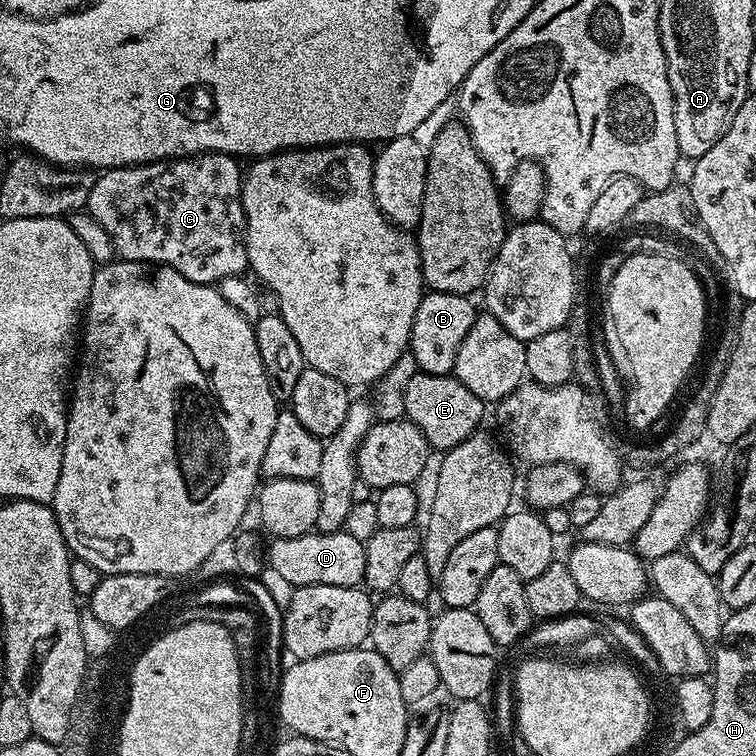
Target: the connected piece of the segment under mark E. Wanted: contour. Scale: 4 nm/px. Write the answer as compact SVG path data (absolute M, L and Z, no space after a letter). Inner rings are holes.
M418 371L404 389L404 416L422 430L433 449L452 449L470 438L481 427L484 411L484 401L470 394L470 390L466 390L466 386L462 386L462 382L458 382L452 374L435 376Z

